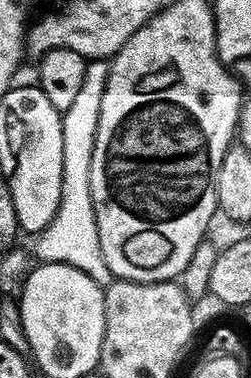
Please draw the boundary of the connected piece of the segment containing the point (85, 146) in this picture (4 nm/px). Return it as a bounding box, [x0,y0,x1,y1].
[36,59,115,285]

